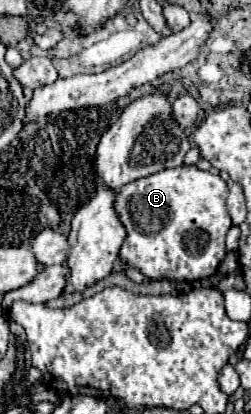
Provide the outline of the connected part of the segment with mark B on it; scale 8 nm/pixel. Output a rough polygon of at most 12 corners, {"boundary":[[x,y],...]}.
{"boundary":[[196,165],[120,187],[120,263],[210,277],[232,227],[226,181]]}

